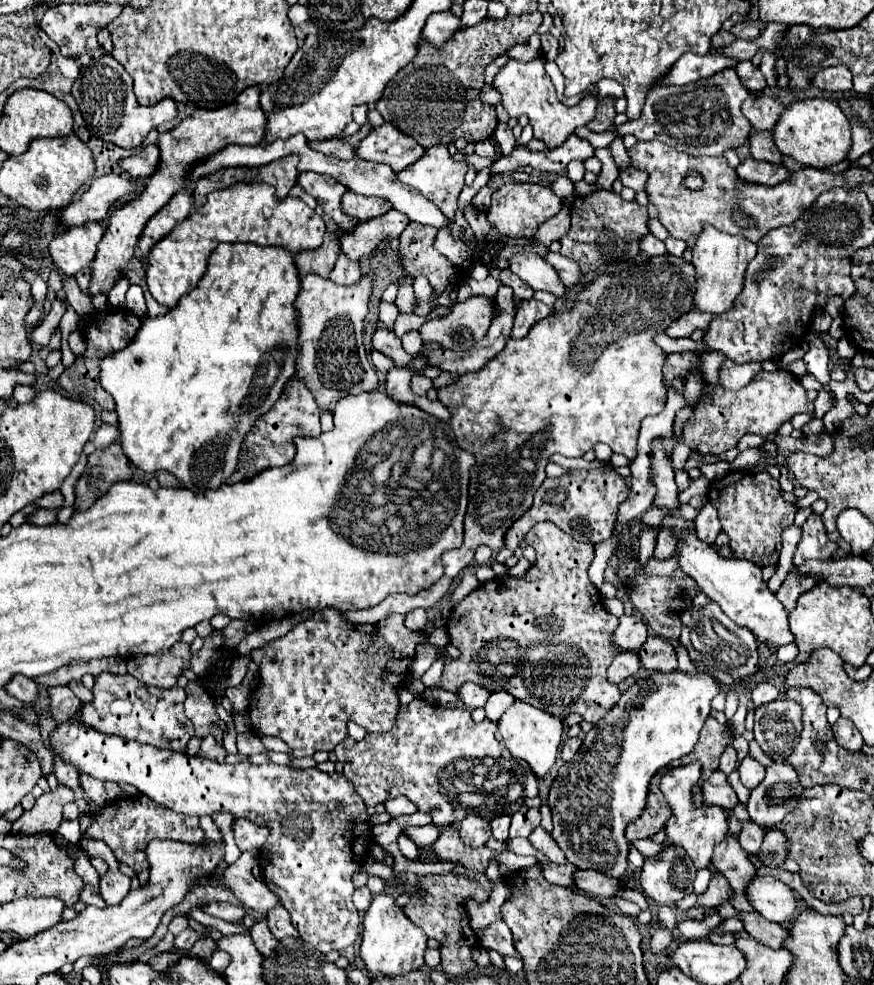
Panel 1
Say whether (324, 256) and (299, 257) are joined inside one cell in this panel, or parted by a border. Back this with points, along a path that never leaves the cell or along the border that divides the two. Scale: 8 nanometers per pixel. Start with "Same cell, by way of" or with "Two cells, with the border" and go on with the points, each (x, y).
Same cell, by way of (312, 254)

